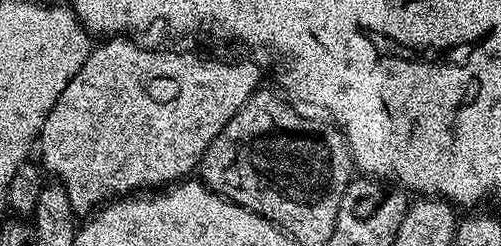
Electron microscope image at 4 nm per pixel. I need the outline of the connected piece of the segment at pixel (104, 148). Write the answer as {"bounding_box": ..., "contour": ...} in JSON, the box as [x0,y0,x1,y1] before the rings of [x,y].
{"bounding_box":[40,37,262,213],"contour":[[[110,37],[91,50],[88,61],[80,65],[80,73],[68,81],[64,93],[56,97],[56,105],[48,113],[48,117],[42,126],[40,136],[40,148],[42,147],[42,159],[40,163],[47,172],[50,171],[55,180],[62,184],[62,187],[68,193],[68,201],[72,205],[75,213],[93,212],[101,208],[107,201],[117,200],[119,197],[129,196],[131,193],[146,193],[151,189],[162,189],[167,185],[173,185],[179,181],[185,180],[191,174],[190,171],[199,166],[202,162],[202,154],[212,145],[216,133],[236,117],[240,105],[248,101],[248,97],[259,90],[262,79],[262,71],[250,59],[238,59],[235,63],[229,63],[226,59],[209,59],[206,55],[197,55],[194,51],[186,51],[181,55],[178,51],[149,51],[146,47],[141,47],[138,43],[133,43],[130,37]]]}

